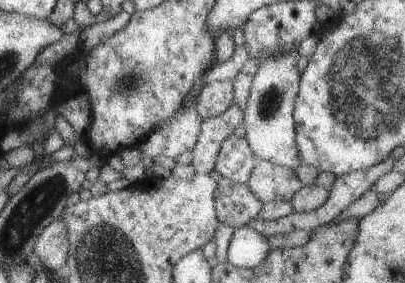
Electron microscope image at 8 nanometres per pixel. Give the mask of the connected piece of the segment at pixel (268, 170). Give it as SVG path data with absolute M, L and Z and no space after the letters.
M259 160L248 185L262 203L290 201L302 187L294 169Z

